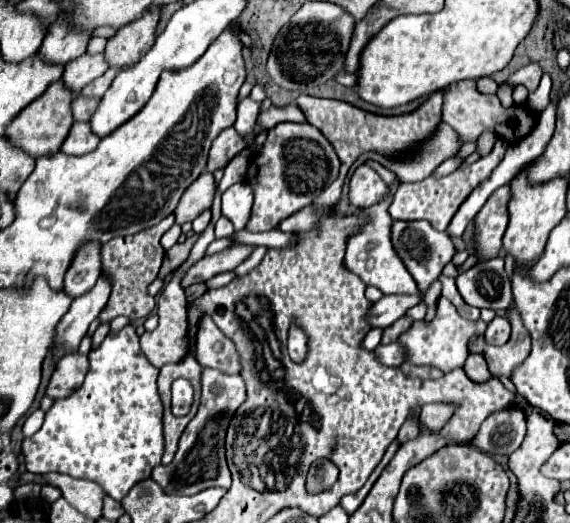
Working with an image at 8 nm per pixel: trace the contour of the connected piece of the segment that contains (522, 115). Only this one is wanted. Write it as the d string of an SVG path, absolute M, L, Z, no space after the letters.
M462 80L452 86L448 86L446 96L444 96L444 106L442 106L442 120L454 128L458 134L458 140L462 144L466 142L476 142L482 132L494 132L502 142L508 142L510 146L524 136L528 136L534 126L536 126L538 114L524 102L524 104L514 104L510 108L504 108L498 100L498 96L482 94L478 92L474 80Z

